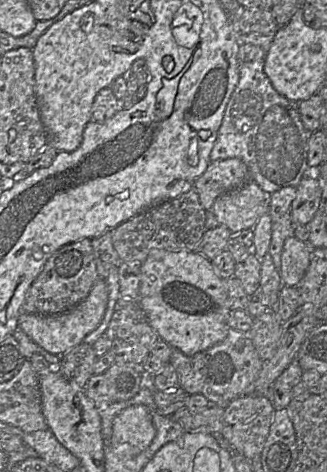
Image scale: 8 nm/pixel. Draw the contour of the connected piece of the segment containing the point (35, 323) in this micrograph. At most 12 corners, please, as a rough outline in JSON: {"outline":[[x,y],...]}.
{"outline":[[105,279],[58,315],[22,312],[19,327],[47,352],[62,356],[102,321]]}

